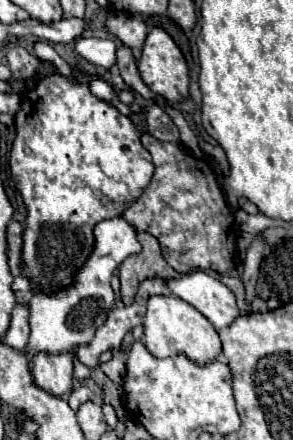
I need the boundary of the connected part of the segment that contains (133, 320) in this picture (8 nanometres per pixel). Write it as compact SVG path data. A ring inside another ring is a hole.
M145 304L115 306L105 324L99 328L99 332L95 332L95 340L83 348L79 348L79 360L83 360L85 366L95 368L97 366L97 358L101 352L107 350L119 350L121 342L125 338L125 334L132 328L142 325L145 316Z

